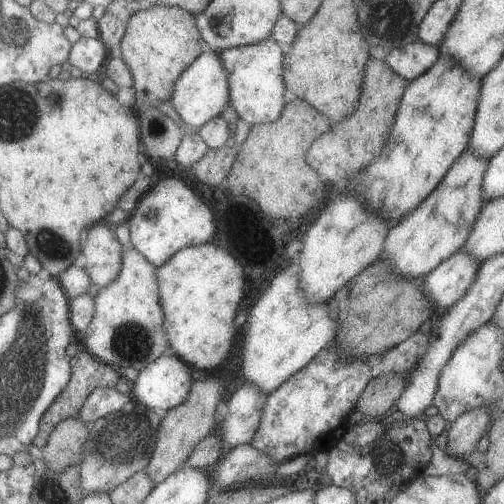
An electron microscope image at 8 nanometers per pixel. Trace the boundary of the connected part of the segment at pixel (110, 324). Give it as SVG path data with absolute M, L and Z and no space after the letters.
M124 246L122 270L118 278L108 286L100 288L95 297L94 318L80 336L86 342L80 346L84 346L103 363L115 368L130 366L139 372L162 356L162 352L170 344L163 325L164 311L160 300L157 268L134 246Z

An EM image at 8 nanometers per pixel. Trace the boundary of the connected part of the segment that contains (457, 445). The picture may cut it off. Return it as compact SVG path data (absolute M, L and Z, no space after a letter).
M480 407L465 412L448 431L446 453L456 459L473 454L478 441L486 435L492 424L488 407Z

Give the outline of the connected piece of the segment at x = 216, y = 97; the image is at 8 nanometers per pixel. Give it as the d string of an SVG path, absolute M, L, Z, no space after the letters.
M203 52L175 82L171 106L187 125L200 128L211 118L220 117L226 104L229 104L228 79L228 71L218 52Z

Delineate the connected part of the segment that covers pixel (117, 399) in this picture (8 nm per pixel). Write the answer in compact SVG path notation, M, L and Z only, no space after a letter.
M98 387L86 399L80 409L79 418L85 423L94 422L110 413L121 411L128 407L132 398L118 392L115 388Z

